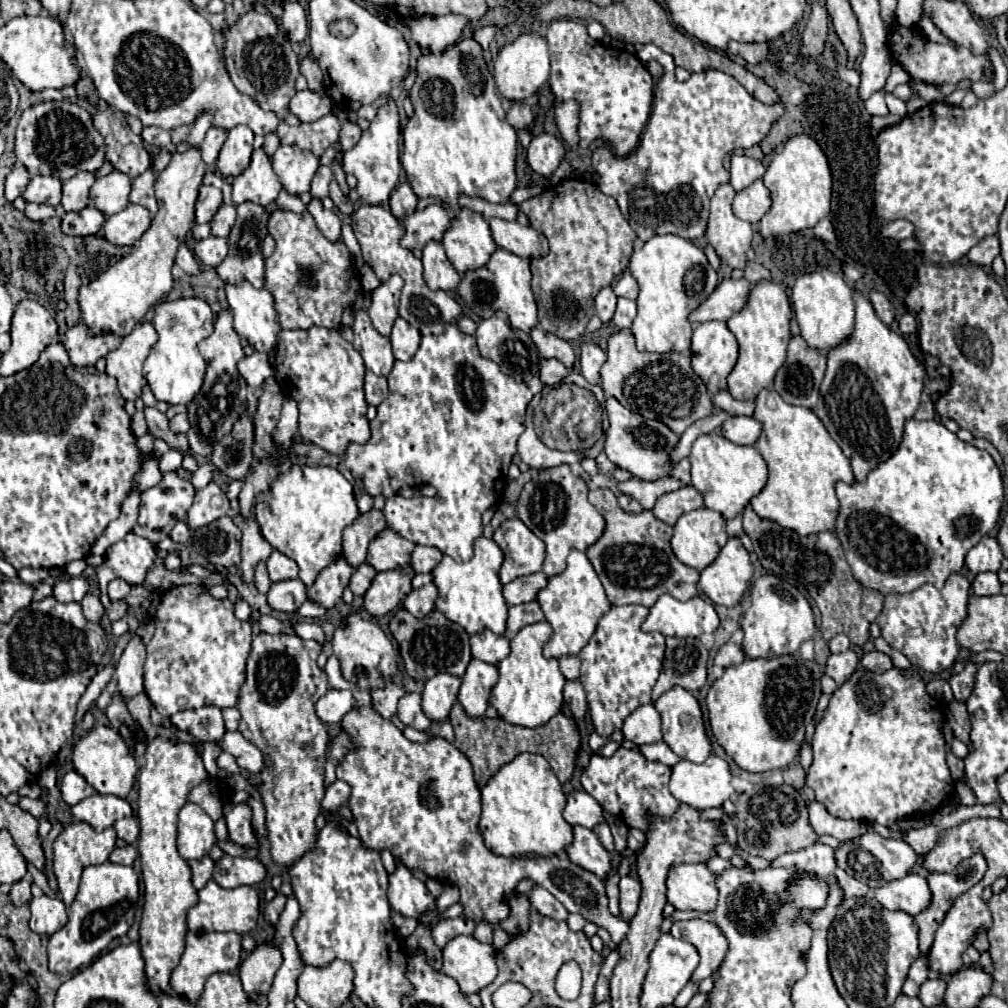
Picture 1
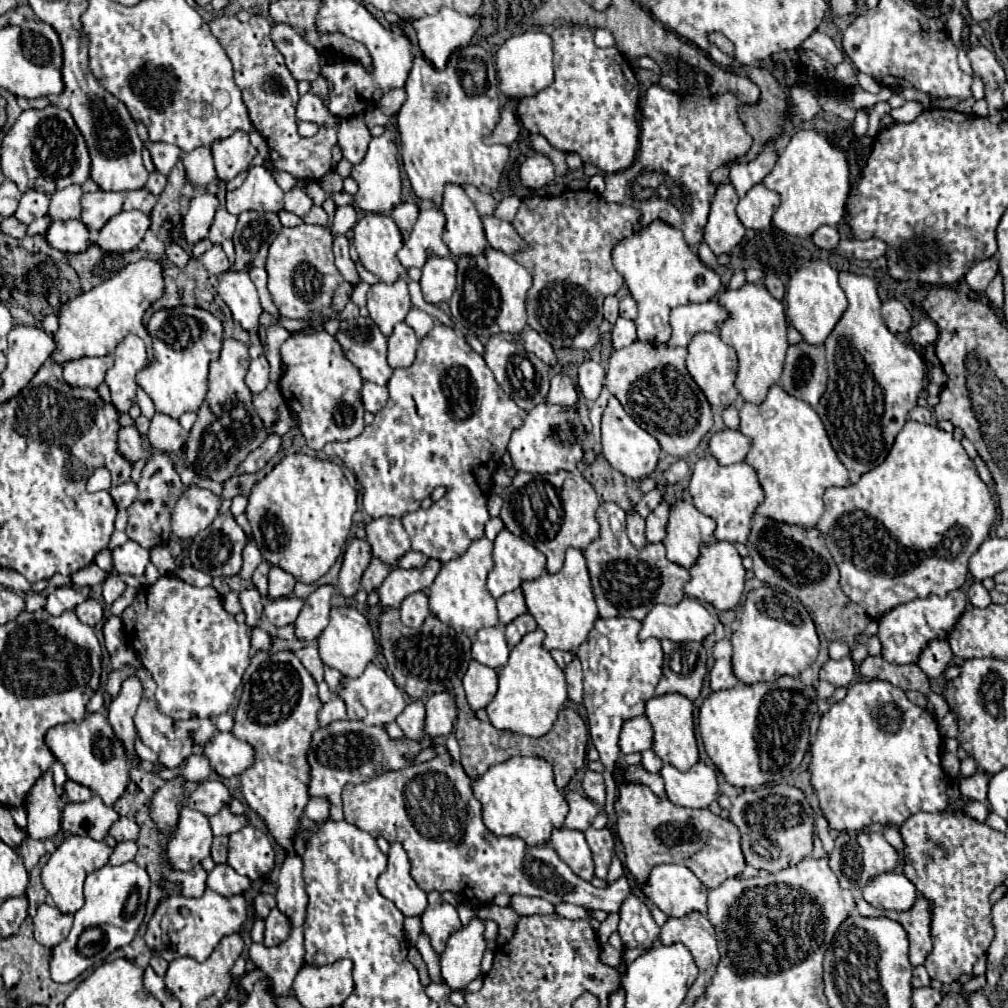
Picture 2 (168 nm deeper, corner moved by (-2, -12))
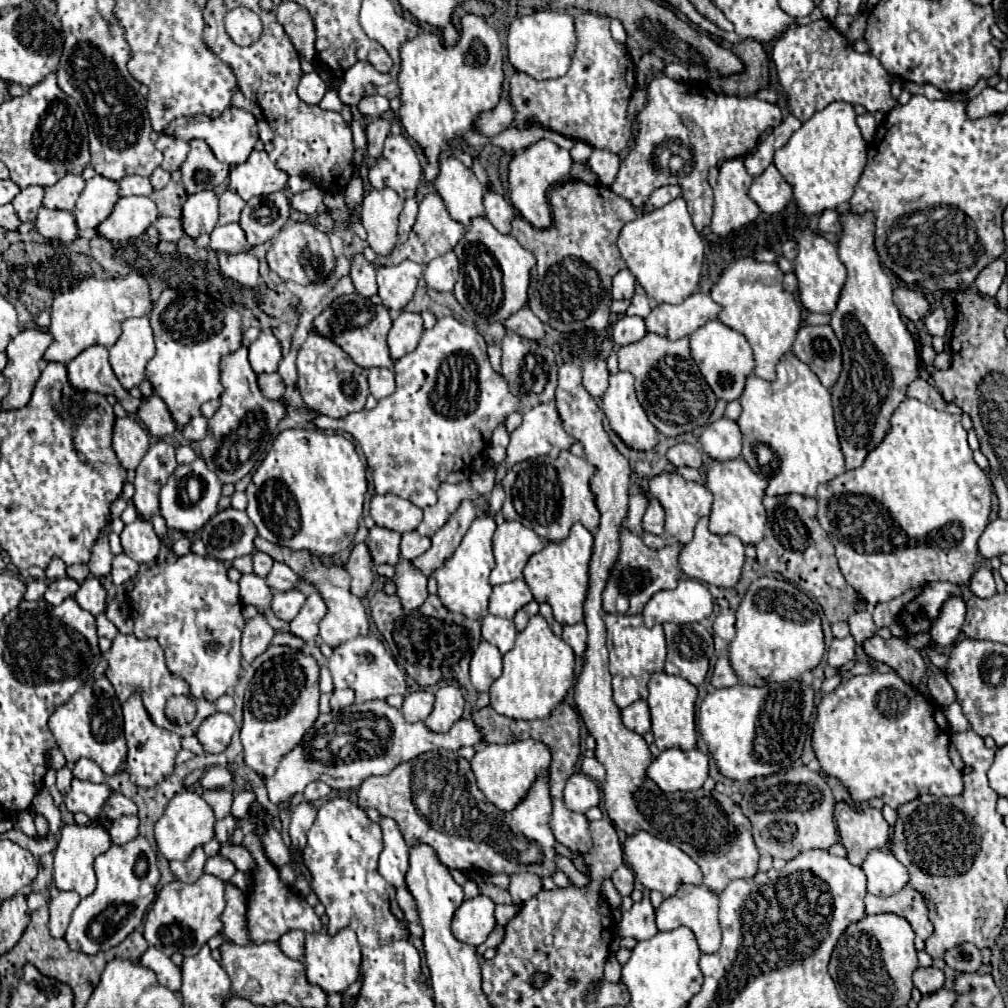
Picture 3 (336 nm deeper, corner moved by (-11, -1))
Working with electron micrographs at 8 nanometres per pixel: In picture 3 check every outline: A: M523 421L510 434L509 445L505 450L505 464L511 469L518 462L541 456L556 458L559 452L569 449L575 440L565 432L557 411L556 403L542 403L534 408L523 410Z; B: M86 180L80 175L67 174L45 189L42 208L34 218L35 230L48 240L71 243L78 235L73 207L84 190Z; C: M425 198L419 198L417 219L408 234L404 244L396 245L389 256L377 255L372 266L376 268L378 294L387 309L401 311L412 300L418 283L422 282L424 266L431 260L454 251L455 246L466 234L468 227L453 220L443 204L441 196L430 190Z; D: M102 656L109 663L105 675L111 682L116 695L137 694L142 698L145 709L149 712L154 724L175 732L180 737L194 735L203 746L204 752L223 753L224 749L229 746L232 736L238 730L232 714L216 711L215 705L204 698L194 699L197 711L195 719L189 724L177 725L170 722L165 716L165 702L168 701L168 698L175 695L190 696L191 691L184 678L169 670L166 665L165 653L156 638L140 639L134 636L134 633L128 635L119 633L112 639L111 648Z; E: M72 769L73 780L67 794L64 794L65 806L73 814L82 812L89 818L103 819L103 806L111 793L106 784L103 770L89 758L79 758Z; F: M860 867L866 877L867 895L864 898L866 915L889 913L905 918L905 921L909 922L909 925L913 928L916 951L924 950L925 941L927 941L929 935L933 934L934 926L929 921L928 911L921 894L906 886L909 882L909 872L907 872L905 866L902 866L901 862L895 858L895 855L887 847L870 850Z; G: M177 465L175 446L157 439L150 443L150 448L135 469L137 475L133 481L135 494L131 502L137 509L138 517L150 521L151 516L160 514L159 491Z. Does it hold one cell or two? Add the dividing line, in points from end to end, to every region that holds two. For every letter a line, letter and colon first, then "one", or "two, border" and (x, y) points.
A: one
B: two, border (42, 207), (57, 209), (71, 211)
C: two, border (423, 267), (416, 261), (403, 259), (398, 263), (380, 265), (376, 269)
D: two, border (215, 711), (196, 728), (196, 732), (193, 734)
E: two, border (73, 777), (95, 783), (105, 783)
F: two, border (905, 884), (891, 895), (879, 896), (867, 893)
G: one

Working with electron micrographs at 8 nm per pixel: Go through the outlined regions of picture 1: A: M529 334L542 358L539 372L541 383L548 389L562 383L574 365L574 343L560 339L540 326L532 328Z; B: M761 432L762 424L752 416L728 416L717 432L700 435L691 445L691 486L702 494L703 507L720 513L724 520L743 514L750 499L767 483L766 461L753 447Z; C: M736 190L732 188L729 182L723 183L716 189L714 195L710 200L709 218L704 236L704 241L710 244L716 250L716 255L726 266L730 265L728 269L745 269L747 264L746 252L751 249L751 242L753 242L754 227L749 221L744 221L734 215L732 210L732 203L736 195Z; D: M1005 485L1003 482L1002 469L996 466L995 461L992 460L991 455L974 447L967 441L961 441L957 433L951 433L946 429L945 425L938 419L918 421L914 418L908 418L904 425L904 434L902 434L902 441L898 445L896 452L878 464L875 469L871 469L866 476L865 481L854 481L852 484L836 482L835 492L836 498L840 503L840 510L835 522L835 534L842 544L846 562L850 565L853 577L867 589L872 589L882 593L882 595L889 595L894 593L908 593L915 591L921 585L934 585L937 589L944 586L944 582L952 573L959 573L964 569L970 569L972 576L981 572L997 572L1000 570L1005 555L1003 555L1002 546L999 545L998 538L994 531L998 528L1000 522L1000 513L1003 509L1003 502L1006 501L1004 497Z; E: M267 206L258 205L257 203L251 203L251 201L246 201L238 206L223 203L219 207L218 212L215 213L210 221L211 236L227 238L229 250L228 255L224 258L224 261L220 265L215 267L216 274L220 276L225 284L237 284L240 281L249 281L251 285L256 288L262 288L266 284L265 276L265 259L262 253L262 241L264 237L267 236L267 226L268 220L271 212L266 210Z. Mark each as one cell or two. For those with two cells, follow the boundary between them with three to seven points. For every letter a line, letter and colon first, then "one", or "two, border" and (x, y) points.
A: two, border (542, 359), (557, 358), (570, 370)
B: two, border (717, 431), (732, 442), (752, 446)
C: one
D: two, border (991, 534), (984, 535), (967, 551), (964, 557), (965, 568)
E: two, border (237, 206), (236, 217), (227, 238)

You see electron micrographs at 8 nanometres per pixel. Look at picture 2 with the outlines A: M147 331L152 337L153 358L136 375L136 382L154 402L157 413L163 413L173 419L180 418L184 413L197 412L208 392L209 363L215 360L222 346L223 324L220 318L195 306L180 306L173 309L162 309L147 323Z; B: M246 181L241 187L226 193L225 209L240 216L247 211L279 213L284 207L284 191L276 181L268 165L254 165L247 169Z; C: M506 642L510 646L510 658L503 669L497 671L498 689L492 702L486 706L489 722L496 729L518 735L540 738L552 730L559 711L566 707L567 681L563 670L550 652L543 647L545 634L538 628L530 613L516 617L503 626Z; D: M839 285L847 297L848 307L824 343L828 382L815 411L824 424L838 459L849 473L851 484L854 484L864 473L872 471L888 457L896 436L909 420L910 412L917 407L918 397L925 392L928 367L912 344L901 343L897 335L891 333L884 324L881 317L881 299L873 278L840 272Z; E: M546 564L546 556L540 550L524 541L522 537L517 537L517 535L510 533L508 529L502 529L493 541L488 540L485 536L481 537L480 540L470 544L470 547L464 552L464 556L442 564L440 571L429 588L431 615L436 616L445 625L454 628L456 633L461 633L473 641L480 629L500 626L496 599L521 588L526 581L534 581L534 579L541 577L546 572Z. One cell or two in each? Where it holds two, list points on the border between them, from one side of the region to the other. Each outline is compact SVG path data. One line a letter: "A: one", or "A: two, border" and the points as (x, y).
A: one
B: one
C: two, border (538, 629), (535, 628), (528, 632), (511, 648)
D: one
E: two, border (493, 541), (493, 565), (487, 574), (485, 587), (495, 599)

